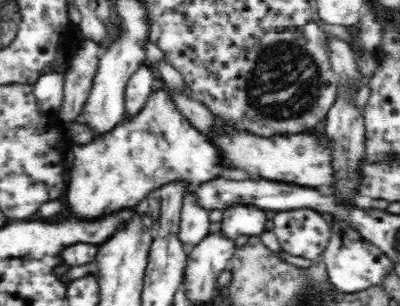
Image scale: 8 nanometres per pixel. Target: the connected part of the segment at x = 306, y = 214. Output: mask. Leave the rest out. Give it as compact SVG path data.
M311 208L292 209L292 212L277 212L272 222L272 231L283 251L311 261L320 260L332 231L322 213Z

